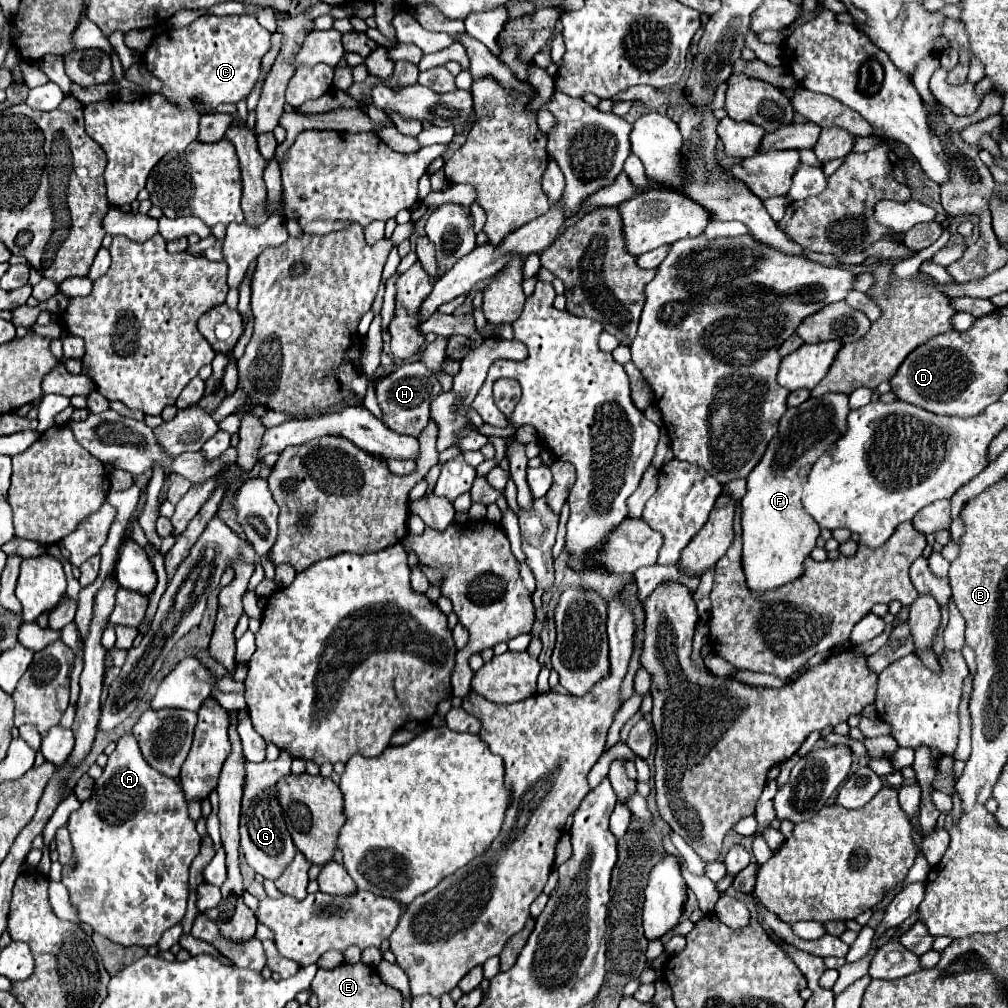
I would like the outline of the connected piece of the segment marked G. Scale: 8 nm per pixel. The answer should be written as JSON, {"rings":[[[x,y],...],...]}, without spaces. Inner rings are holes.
{"rings":[[[280,750],[278,760],[250,764],[246,762],[246,784],[242,798],[242,818],[240,818],[240,848],[246,856],[246,862],[254,868],[254,872],[262,874],[266,880],[276,880],[282,870],[294,860],[296,846],[292,844],[290,832],[286,828],[282,808],[276,800],[276,782],[290,772],[292,758],[286,750]]]}

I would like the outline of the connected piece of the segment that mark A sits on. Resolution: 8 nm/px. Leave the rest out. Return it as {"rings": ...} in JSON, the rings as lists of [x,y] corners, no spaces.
{"rings":[[[132,734],[118,740],[116,750],[108,756],[102,776],[96,780],[94,792],[82,806],[72,812],[68,830],[74,848],[74,862],[62,866],[62,884],[70,892],[70,902],[78,910],[80,922],[92,926],[94,932],[122,946],[154,946],[160,936],[176,926],[186,914],[188,872],[192,860],[200,852],[200,834],[190,818],[182,788],[164,774],[158,774],[138,750]]]}

